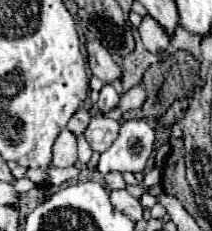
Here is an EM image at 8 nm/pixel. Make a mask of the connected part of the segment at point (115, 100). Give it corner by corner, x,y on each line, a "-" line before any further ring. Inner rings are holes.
105,84
103,90
101,90
101,94
99,94
97,108
99,108
103,114
107,114
109,110
113,110
113,108
117,108
117,106
119,106
119,94
117,94
115,86
113,86
113,84

